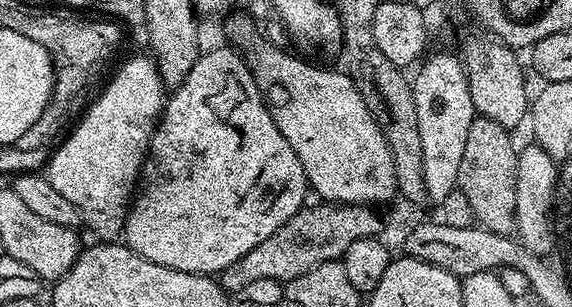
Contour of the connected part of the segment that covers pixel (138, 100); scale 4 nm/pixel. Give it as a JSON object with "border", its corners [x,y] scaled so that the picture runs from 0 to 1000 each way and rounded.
{"border":[[[253,179],[220,195],[205,225],[203,248],[180,274],[152,362],[133,391],[80,531],[87,603],[94,603],[115,655],[136,668],[142,717],[150,739],[154,726],[175,785],[212,775],[259,476],[266,469],[266,440],[290,332],[290,287],[280,261],[280,235],[271,202]]]}

